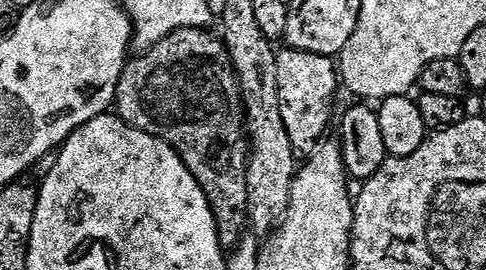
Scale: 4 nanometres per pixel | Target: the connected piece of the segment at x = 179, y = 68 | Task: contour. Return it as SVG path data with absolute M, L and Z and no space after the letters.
M179 29L136 56L125 64L120 76L114 102L115 116L121 117L130 127L146 131L146 135L154 135L174 147L190 175L198 179L198 187L202 187L214 211L220 245L225 251L235 250L248 225L246 171L250 146L246 140L244 97L240 94L228 48L217 34L215 37L208 29Z

